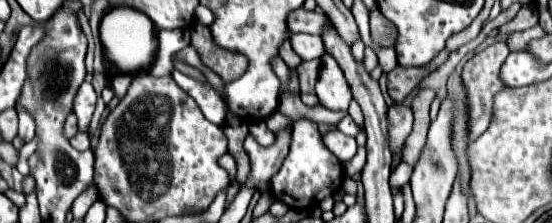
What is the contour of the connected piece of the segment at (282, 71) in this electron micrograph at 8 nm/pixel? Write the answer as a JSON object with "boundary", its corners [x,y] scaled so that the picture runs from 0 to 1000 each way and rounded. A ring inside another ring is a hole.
{"boundary":[[[502,256],[498,265],[498,291],[495,291],[495,309],[498,309],[498,327],[502,327],[502,345],[509,354],[509,417],[520,399],[520,372],[524,372],[524,300],[516,291],[516,274],[509,265],[509,256]]]}

